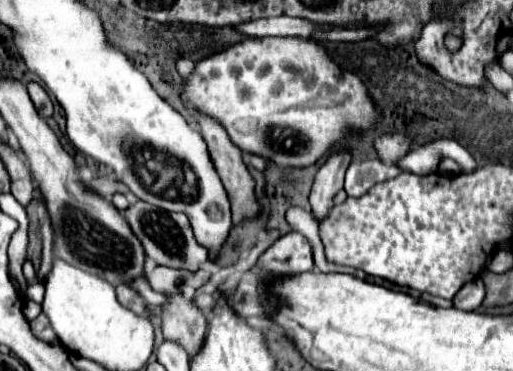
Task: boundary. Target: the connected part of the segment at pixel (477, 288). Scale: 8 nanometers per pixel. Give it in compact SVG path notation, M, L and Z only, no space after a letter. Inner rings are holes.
M477 278L473 282L467 282L459 294L455 294L453 298L453 306L459 308L459 310L477 310L481 306L485 298L485 286L483 282Z

